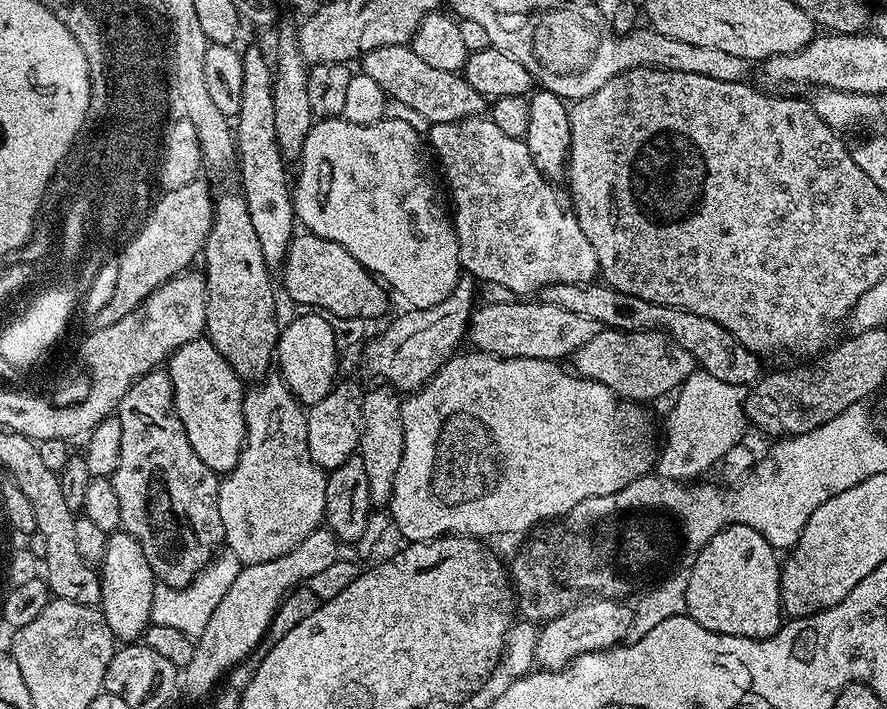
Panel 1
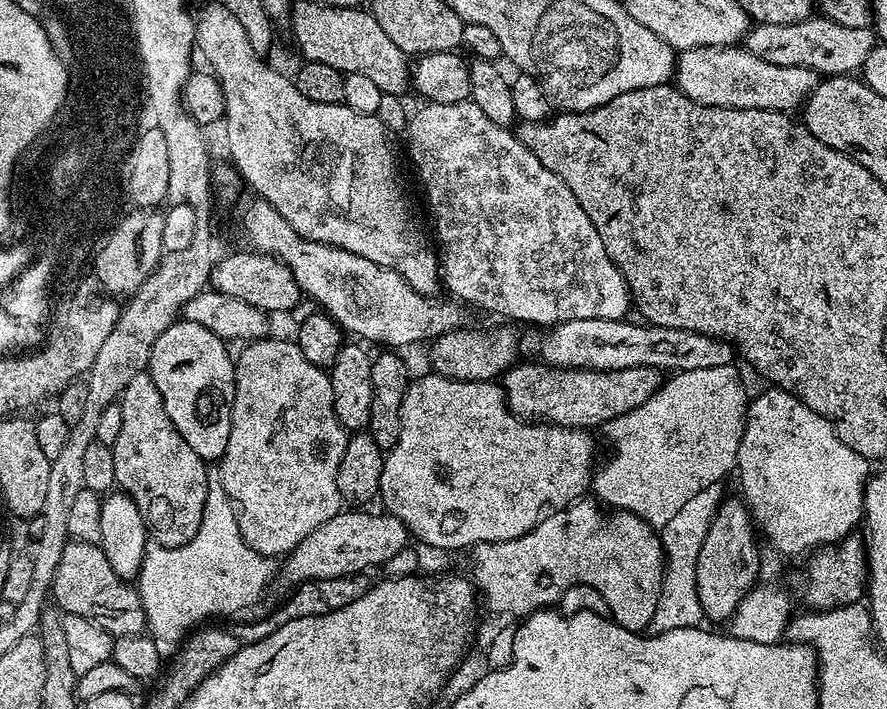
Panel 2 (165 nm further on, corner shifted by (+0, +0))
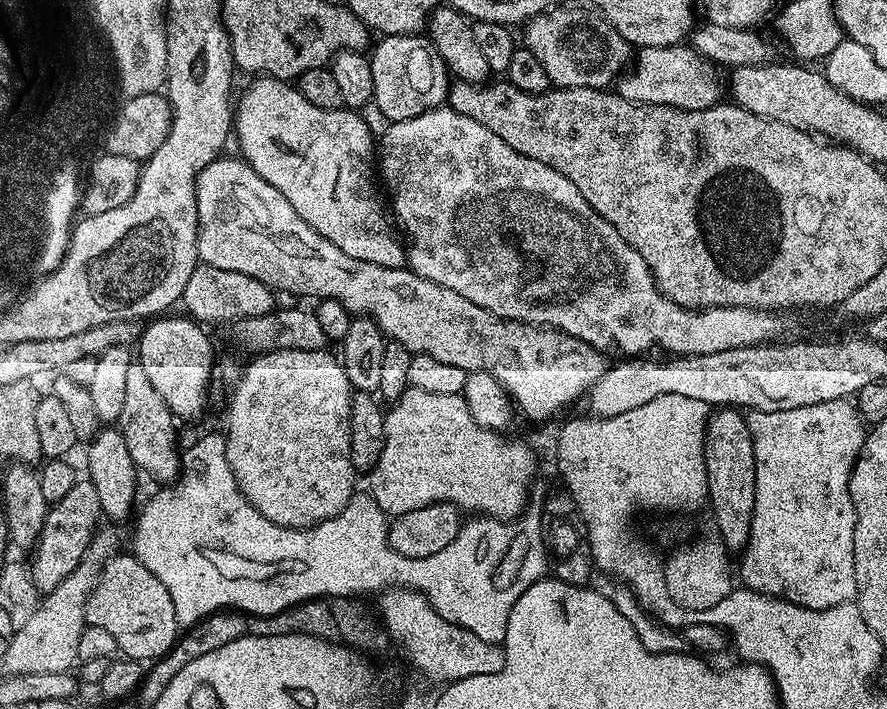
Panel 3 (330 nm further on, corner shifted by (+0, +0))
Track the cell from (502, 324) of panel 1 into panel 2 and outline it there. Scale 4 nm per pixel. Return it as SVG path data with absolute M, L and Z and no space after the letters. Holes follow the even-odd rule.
M461 326L450 330L446 334L437 336L431 341L428 356L432 359L431 371L438 376L454 378L455 380L491 380L503 377L504 373L517 363L520 352L520 340L516 337L516 332L512 328L488 328L483 332L480 328L467 328Z

